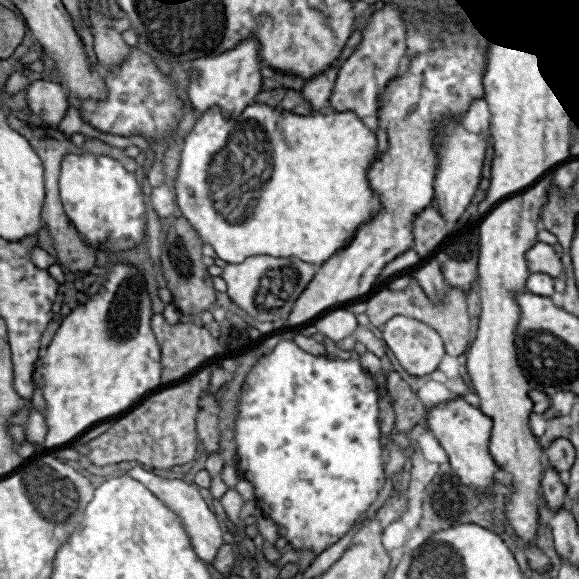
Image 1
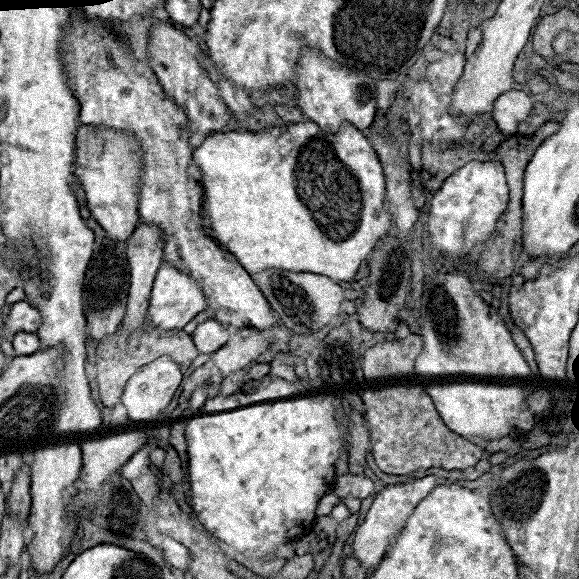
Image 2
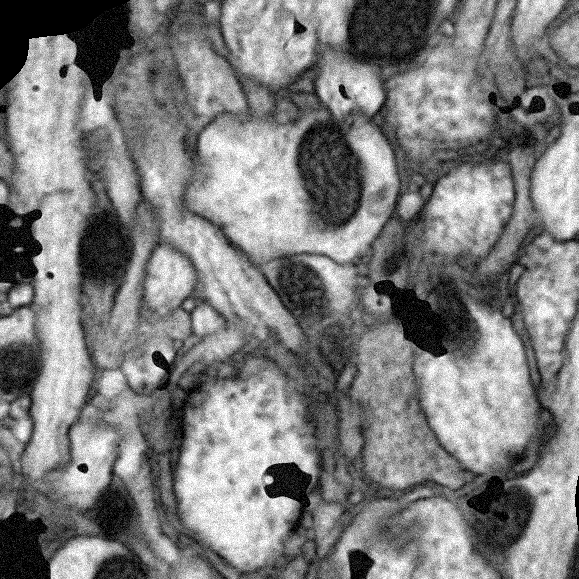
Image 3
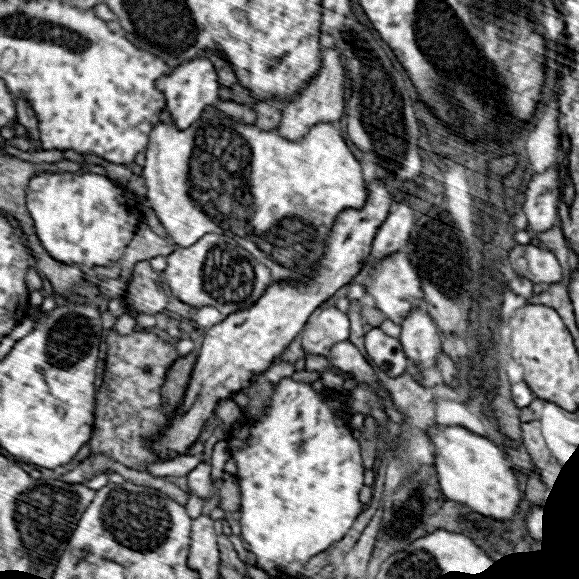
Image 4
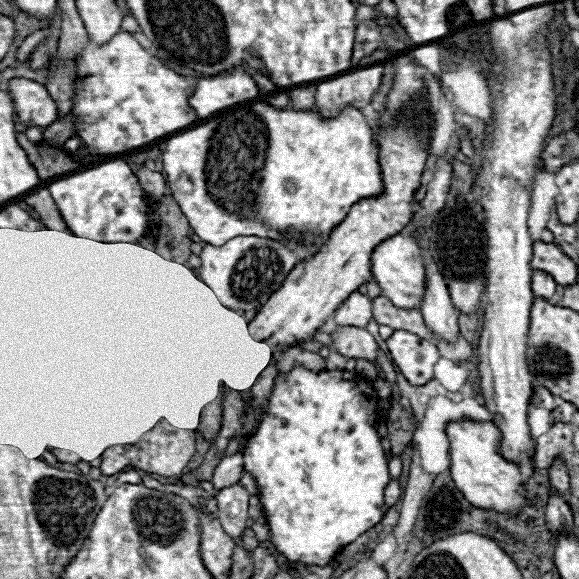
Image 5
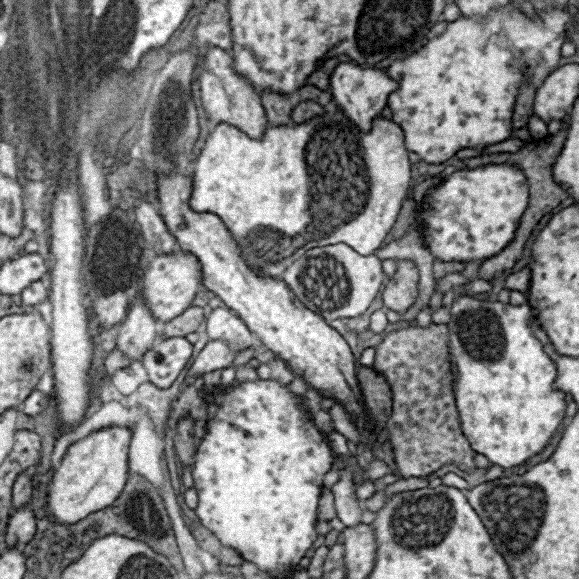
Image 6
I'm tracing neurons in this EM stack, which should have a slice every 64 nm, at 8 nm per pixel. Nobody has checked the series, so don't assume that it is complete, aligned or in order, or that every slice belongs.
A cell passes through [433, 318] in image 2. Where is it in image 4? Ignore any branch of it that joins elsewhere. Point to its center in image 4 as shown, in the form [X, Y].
[41, 408]

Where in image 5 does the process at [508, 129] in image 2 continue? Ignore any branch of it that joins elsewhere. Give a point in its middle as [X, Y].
[33, 105]

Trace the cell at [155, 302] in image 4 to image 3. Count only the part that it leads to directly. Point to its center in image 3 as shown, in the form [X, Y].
[387, 268]

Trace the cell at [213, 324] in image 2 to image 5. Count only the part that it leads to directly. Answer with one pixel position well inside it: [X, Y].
[357, 312]

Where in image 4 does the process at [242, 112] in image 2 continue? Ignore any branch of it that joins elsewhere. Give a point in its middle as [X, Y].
[268, 113]

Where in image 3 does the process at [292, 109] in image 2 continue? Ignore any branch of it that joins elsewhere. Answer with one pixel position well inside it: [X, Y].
[309, 101]

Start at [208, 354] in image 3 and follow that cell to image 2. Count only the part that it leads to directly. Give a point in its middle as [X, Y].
[239, 352]

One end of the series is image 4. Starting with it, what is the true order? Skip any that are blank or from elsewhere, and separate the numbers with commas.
4, 6, 5, 3, 1, 2

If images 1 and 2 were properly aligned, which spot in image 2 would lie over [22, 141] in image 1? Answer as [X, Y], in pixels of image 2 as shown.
[542, 150]

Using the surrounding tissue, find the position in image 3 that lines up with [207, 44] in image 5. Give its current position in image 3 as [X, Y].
[368, 43]

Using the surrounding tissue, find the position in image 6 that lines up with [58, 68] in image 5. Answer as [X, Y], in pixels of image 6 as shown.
[526, 58]

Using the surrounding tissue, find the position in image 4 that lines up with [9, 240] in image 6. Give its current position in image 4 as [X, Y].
[543, 229]

